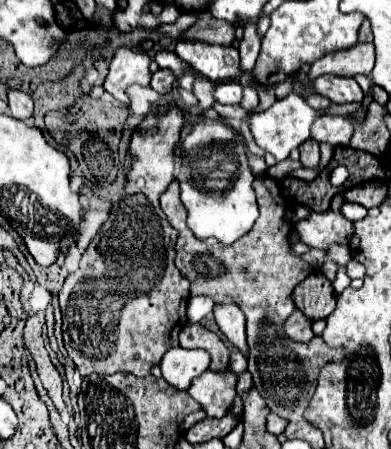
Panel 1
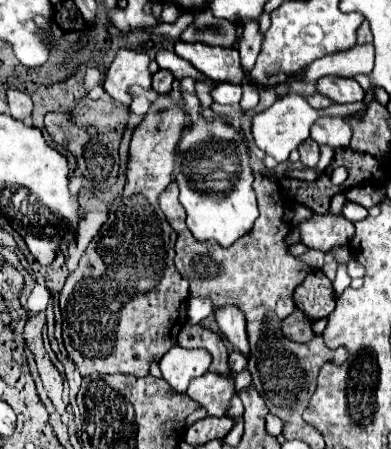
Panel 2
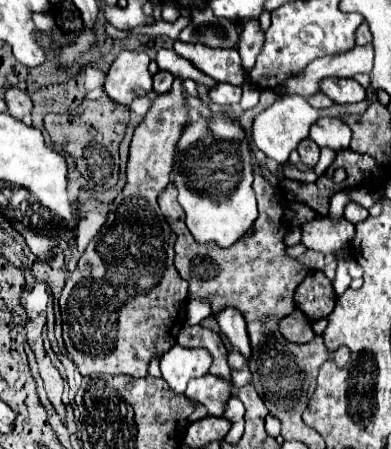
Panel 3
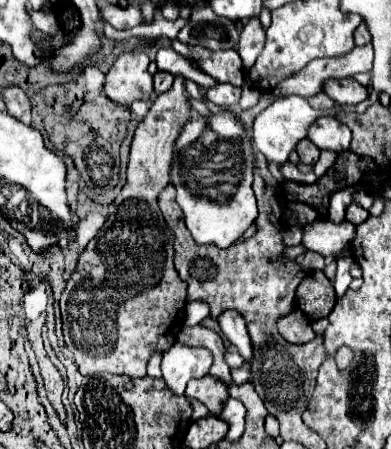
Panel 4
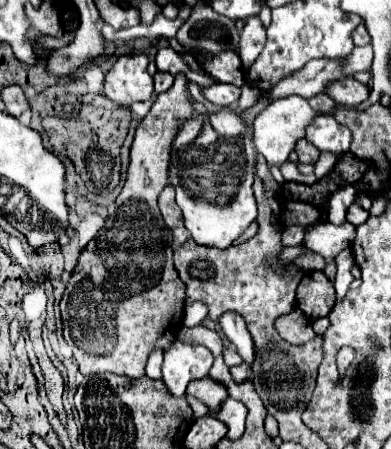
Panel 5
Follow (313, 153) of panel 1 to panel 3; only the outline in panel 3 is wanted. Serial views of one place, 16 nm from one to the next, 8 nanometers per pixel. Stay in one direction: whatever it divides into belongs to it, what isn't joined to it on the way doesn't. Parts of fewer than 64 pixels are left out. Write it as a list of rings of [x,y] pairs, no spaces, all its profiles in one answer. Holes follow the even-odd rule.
[[[302,140],[300,146],[298,146],[298,154],[300,154],[300,162],[314,168],[316,162],[318,162],[318,156],[320,156],[320,148],[316,146],[314,140]]]

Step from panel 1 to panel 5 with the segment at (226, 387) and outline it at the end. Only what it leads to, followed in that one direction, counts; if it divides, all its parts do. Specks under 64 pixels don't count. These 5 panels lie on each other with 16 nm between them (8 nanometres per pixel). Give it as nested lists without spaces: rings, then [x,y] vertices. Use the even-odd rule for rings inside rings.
[[[210,376],[200,378],[200,380],[192,380],[192,384],[188,384],[188,388],[186,388],[186,394],[202,400],[210,410],[220,408],[220,404],[228,398],[226,388],[220,382],[212,380]]]

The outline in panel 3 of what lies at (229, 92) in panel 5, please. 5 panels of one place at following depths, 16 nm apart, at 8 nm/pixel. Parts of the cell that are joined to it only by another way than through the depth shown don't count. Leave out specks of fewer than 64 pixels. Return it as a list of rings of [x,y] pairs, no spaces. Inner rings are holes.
[[[216,84],[210,90],[210,98],[216,104],[230,104],[232,106],[232,104],[240,102],[240,96],[242,96],[242,88],[234,86],[234,84]]]

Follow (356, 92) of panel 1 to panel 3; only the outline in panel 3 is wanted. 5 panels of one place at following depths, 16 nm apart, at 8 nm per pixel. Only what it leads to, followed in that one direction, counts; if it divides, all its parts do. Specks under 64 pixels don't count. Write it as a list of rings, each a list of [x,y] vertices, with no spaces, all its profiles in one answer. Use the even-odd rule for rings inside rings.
[[[354,78],[320,80],[320,92],[326,94],[336,104],[352,104],[362,102],[366,98],[366,90]]]

